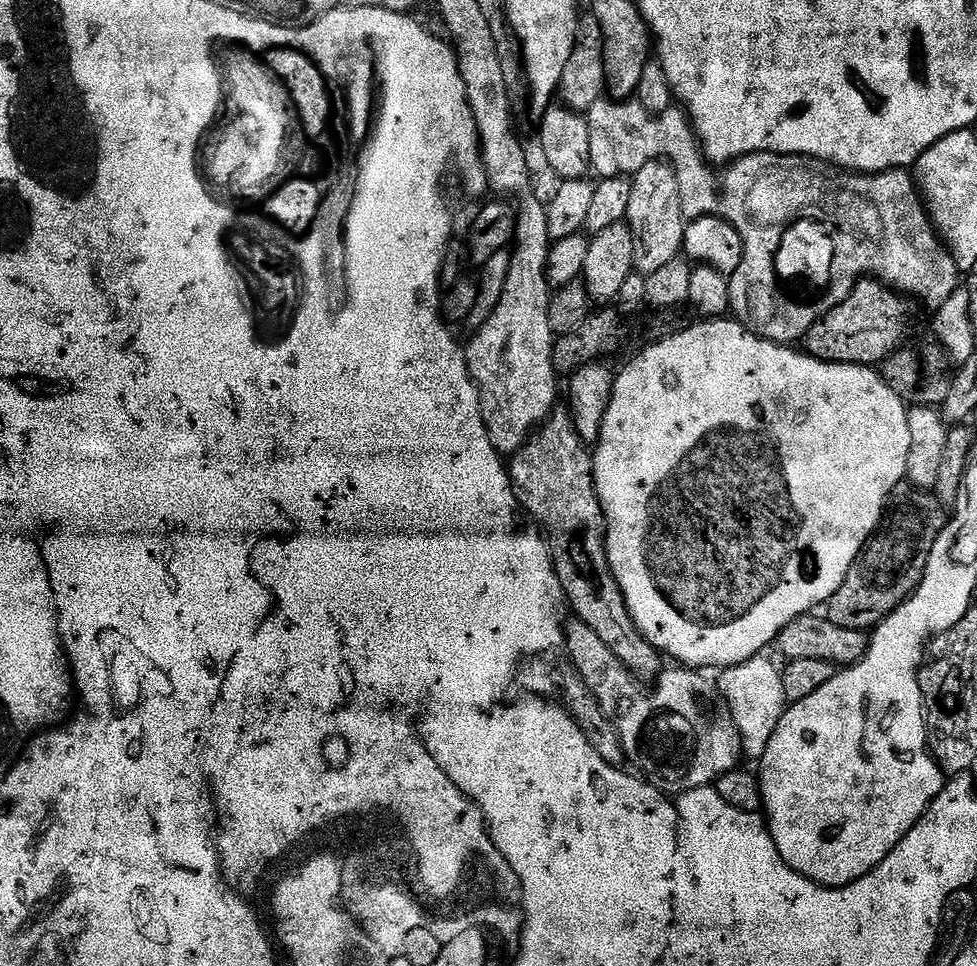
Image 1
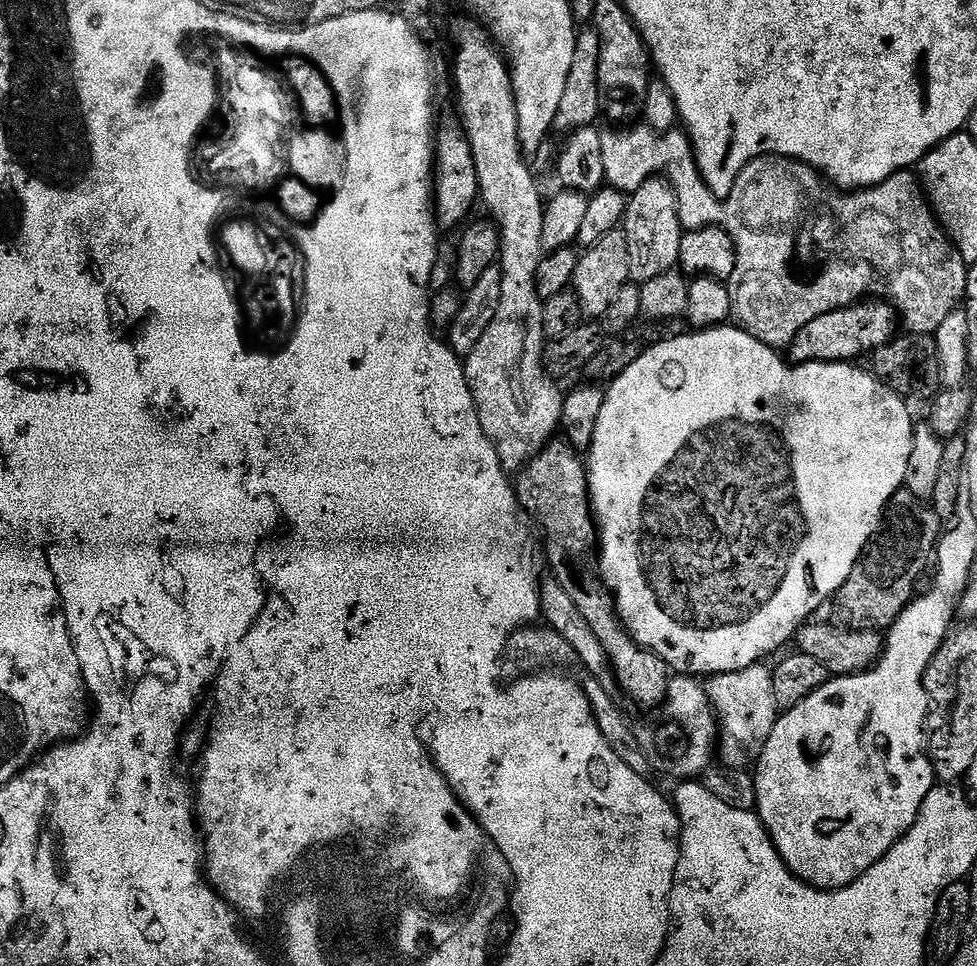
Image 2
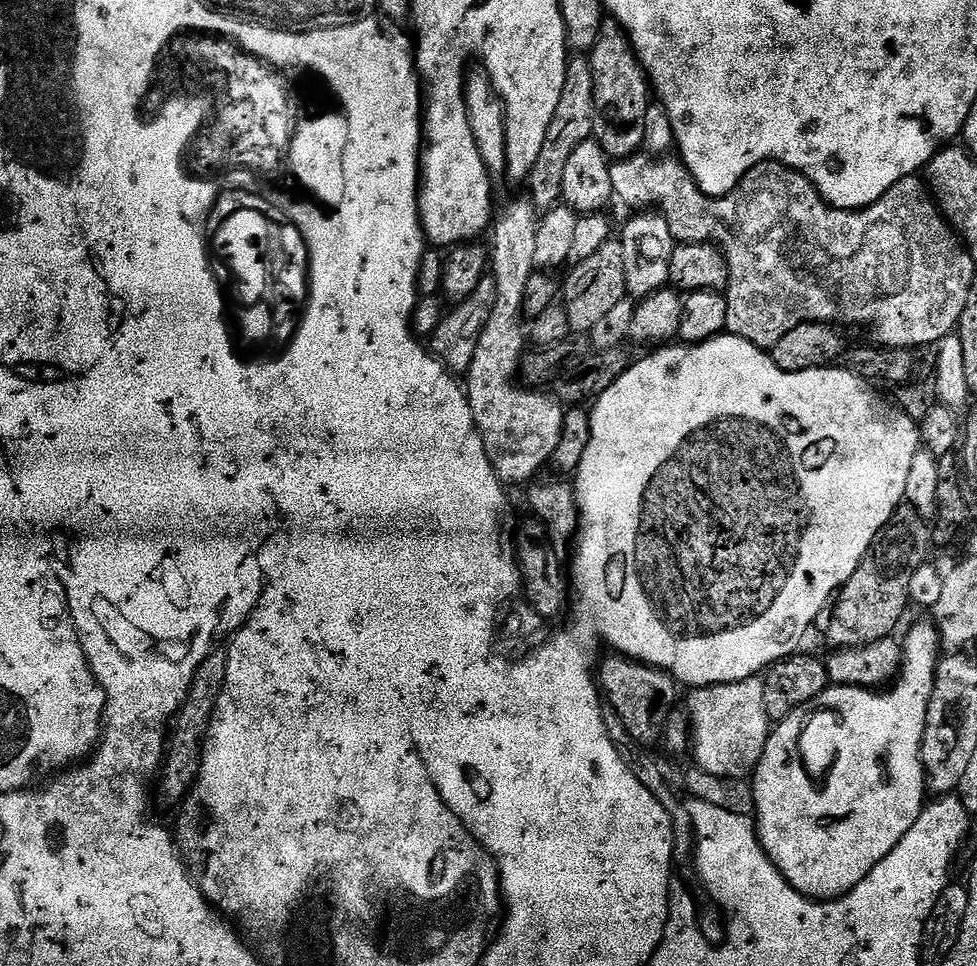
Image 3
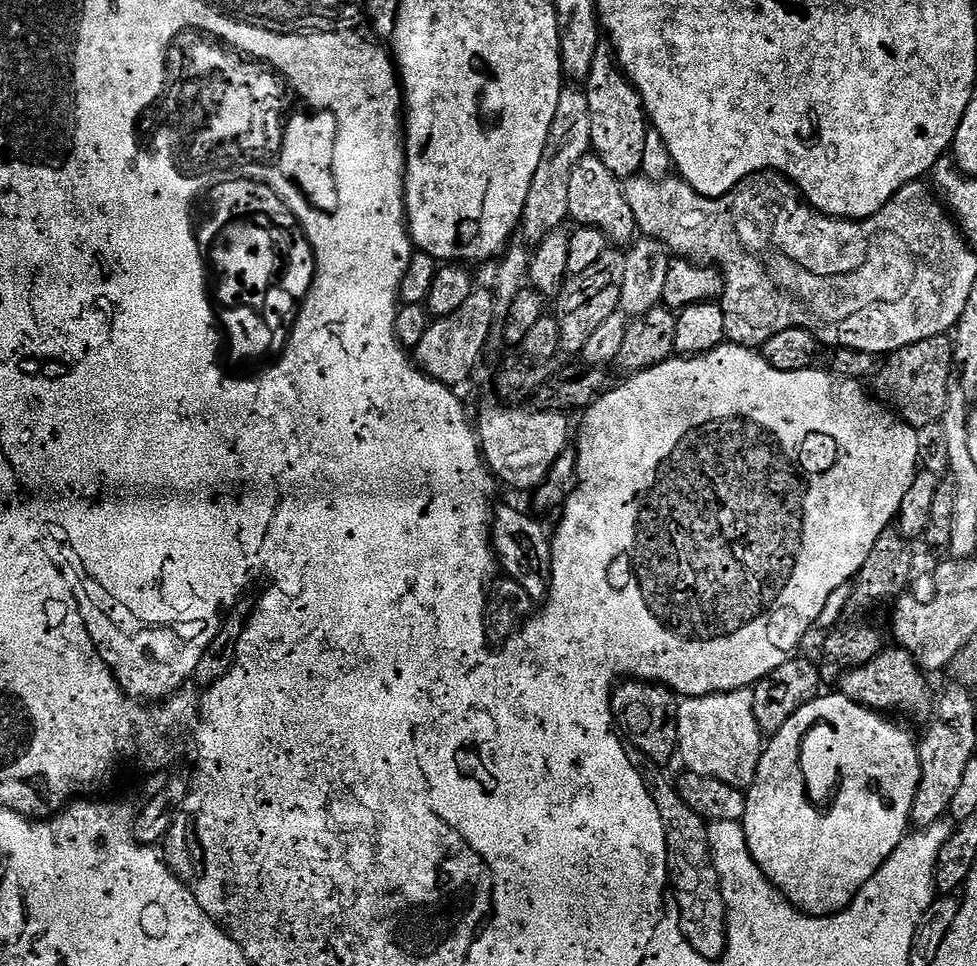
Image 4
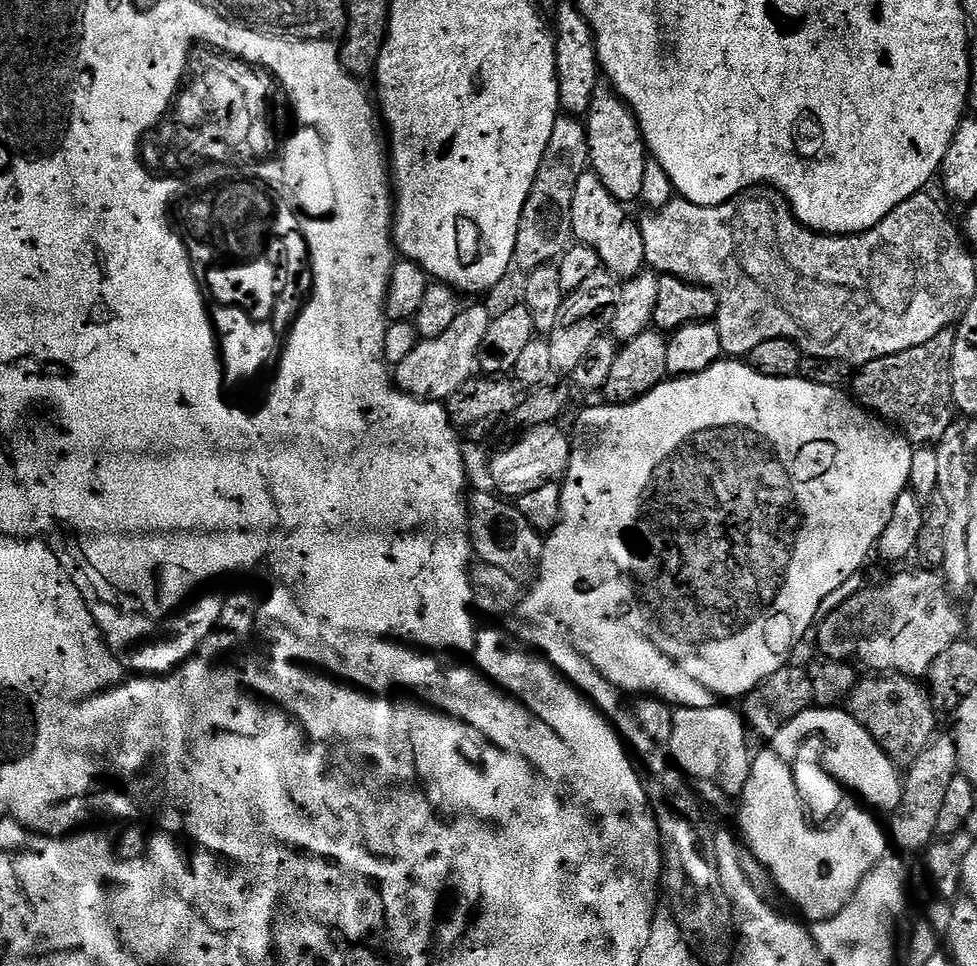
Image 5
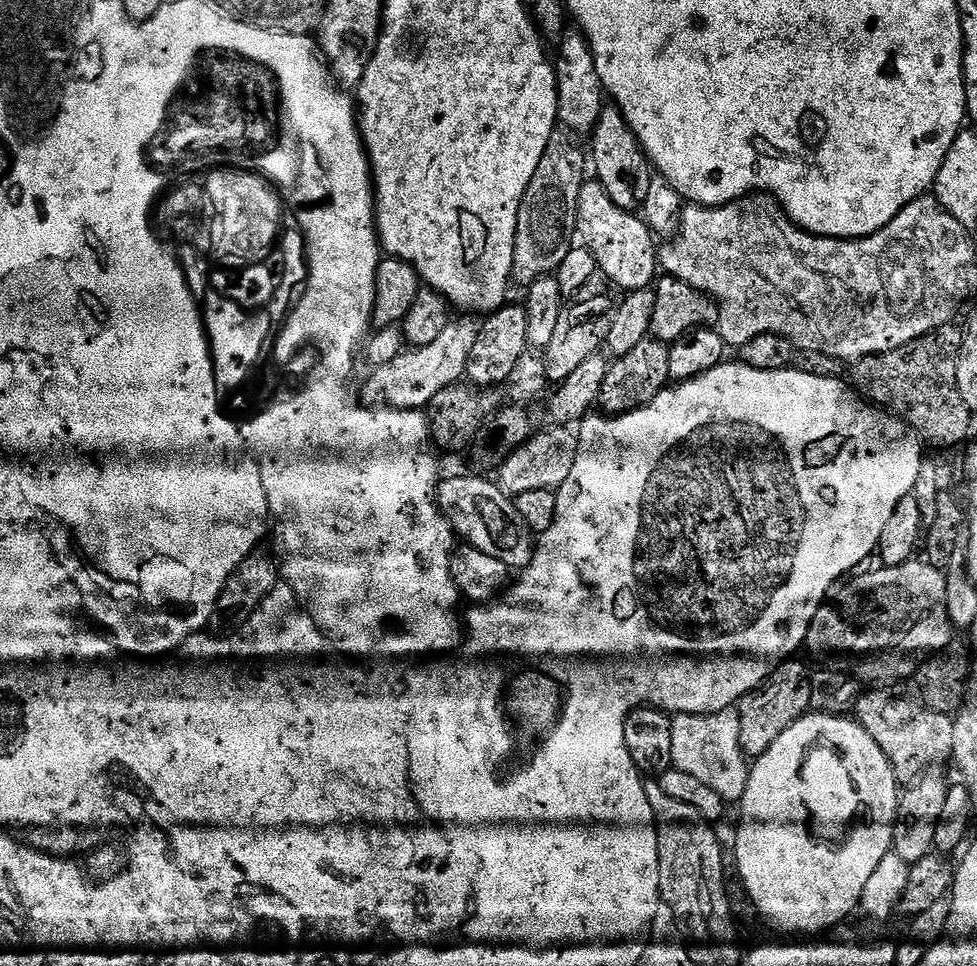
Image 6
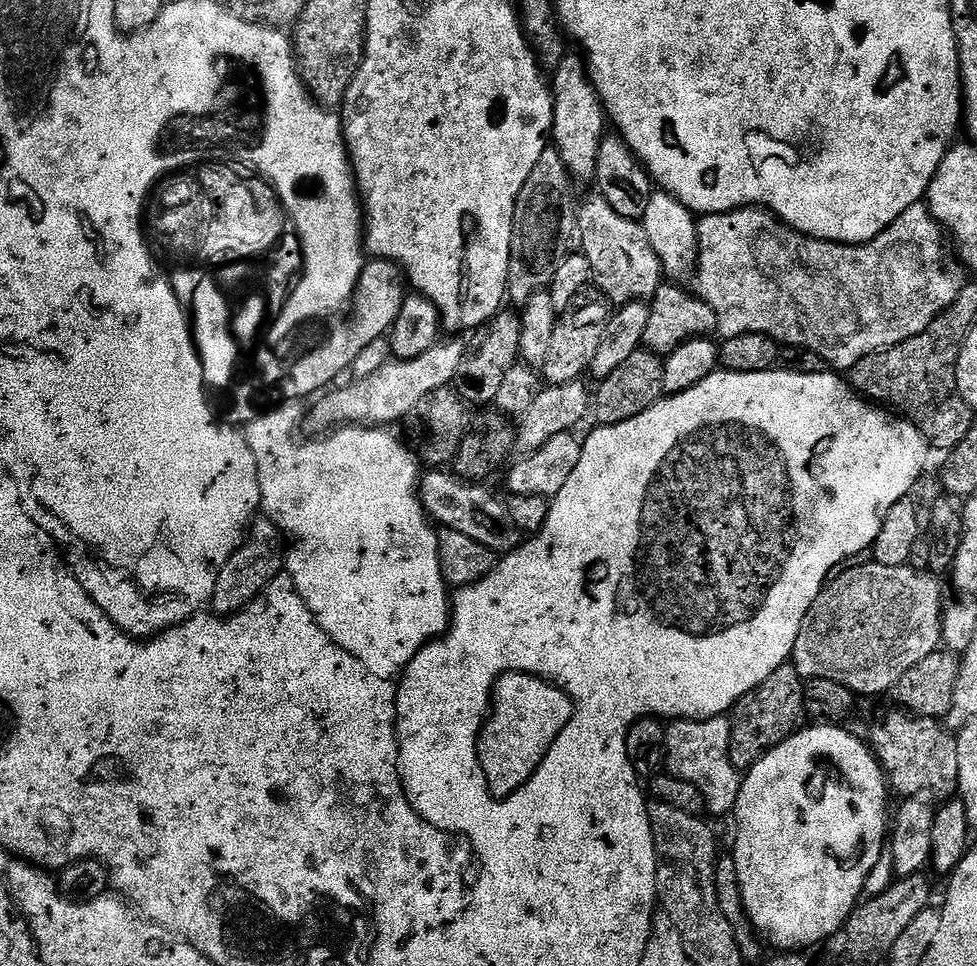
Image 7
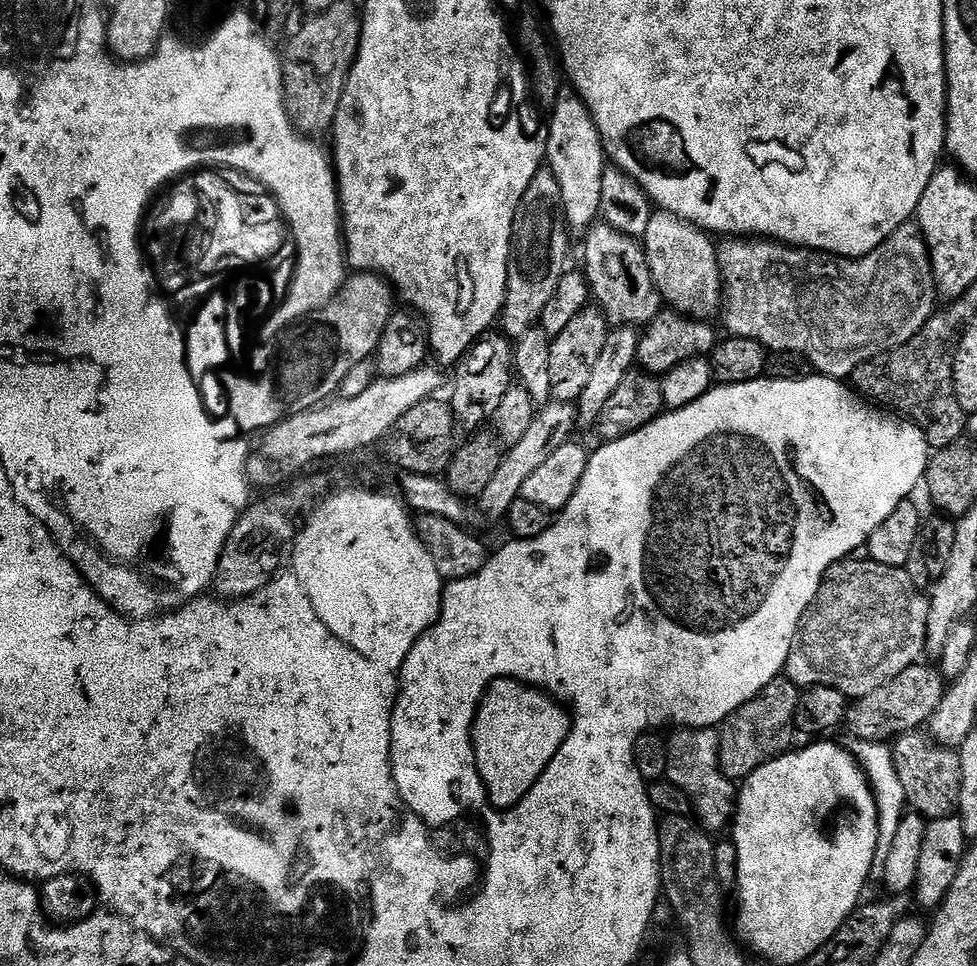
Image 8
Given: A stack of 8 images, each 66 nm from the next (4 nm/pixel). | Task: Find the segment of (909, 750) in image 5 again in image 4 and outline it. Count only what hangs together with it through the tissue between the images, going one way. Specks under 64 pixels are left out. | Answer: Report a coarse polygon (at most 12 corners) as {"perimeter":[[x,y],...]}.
{"perimeter":[[881,647],[838,680],[881,714],[927,717],[929,677],[906,649]]}

